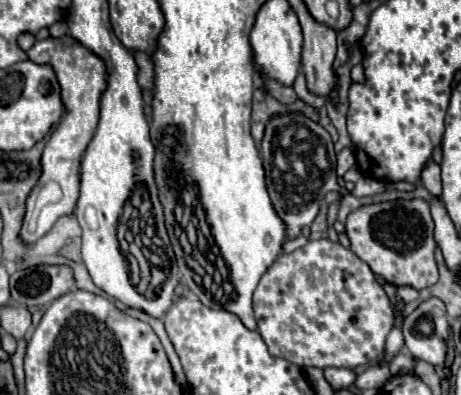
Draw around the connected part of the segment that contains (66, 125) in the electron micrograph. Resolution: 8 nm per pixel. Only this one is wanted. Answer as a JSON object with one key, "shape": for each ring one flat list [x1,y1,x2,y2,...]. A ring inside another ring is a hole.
{"shape":[[62,36,62,38,46,38,36,42,28,52,28,58,36,64,48,64,56,72,58,84,60,84,60,96,64,104,64,116,60,118,56,130,52,132,50,140,46,142,46,148,42,152,42,174,38,182,58,182,62,190,70,190,74,182,74,202,78,198,78,168,80,168,80,158,92,140,92,134,98,124,98,102,100,94,106,88,106,68,104,62,94,56,90,50,86,50,82,44,78,44,72,36]]}

